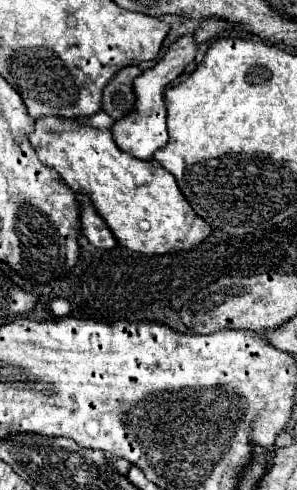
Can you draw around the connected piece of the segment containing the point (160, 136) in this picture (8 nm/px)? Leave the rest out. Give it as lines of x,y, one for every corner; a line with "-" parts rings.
184,34
182,38
178,38
166,52
166,56
150,70
144,70
142,76
138,76
138,80
134,80
136,86
136,96
138,96
138,108
134,108
134,112
130,112
130,116
126,116
126,120
118,120
112,126
112,134
114,134
114,142
118,144
118,148
138,160
152,160
156,150
164,148
168,144
168,132
166,132
166,104
164,104
164,88
178,76
182,74
182,70
186,68
186,64
190,64
196,56
198,50
198,42
194,38
194,34

